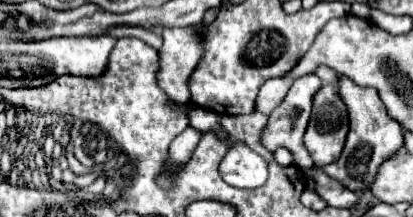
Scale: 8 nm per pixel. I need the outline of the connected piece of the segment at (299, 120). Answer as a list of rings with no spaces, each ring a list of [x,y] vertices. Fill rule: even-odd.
[[[307,74],[299,80],[295,80],[295,84],[291,86],[289,94],[285,96],[285,100],[273,110],[273,114],[269,116],[269,124],[261,136],[263,144],[267,150],[275,152],[279,146],[285,146],[289,148],[293,154],[295,154],[295,164],[301,168],[301,170],[307,170],[313,166],[313,160],[309,156],[309,152],[305,150],[305,144],[303,144],[303,134],[307,130],[307,124],[309,124],[309,116],[311,116],[311,106],[313,106],[313,96],[317,94],[317,90],[321,88],[321,80],[315,76],[315,74]]]

